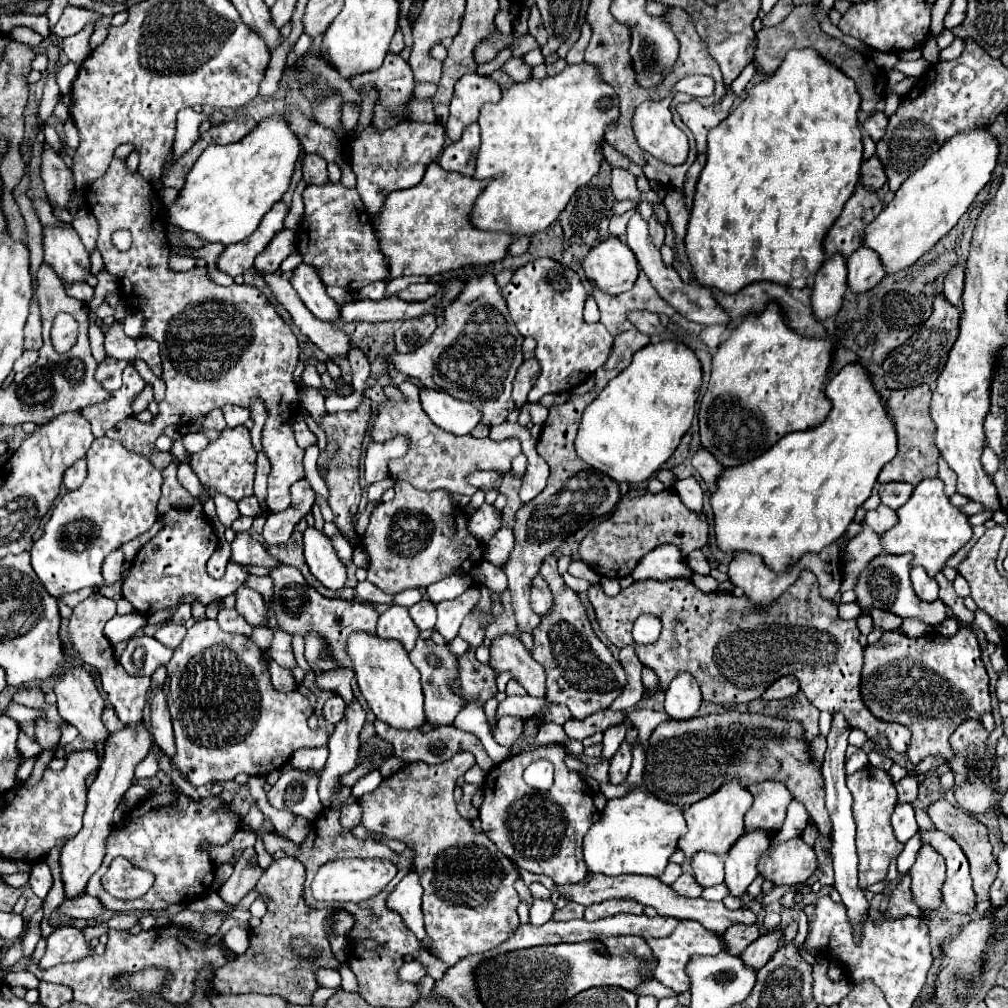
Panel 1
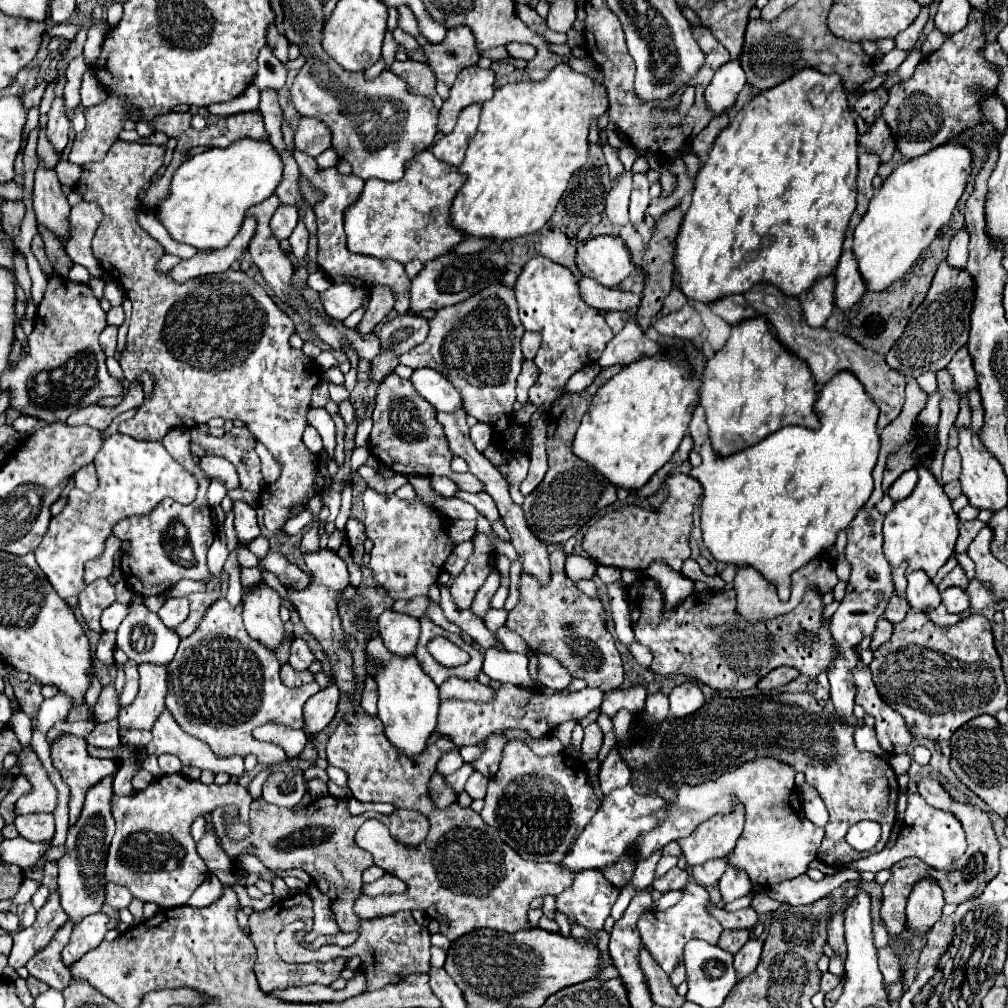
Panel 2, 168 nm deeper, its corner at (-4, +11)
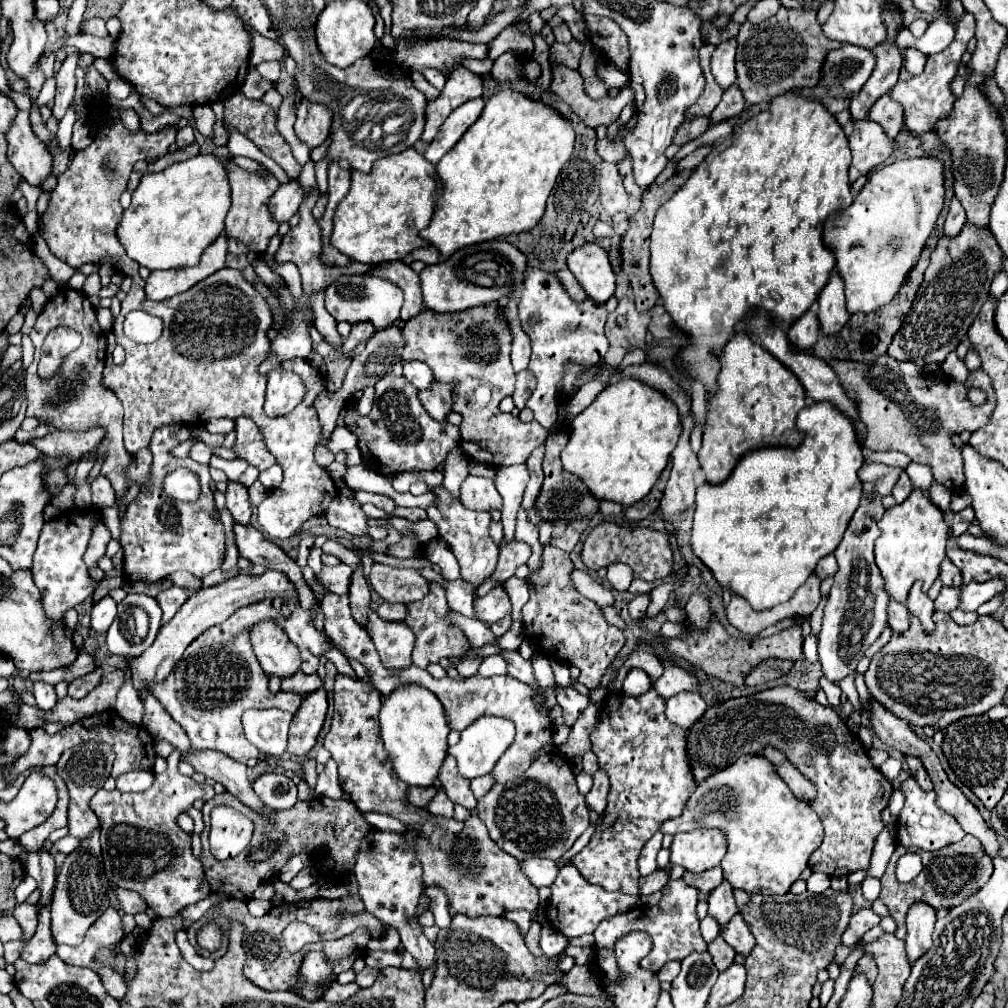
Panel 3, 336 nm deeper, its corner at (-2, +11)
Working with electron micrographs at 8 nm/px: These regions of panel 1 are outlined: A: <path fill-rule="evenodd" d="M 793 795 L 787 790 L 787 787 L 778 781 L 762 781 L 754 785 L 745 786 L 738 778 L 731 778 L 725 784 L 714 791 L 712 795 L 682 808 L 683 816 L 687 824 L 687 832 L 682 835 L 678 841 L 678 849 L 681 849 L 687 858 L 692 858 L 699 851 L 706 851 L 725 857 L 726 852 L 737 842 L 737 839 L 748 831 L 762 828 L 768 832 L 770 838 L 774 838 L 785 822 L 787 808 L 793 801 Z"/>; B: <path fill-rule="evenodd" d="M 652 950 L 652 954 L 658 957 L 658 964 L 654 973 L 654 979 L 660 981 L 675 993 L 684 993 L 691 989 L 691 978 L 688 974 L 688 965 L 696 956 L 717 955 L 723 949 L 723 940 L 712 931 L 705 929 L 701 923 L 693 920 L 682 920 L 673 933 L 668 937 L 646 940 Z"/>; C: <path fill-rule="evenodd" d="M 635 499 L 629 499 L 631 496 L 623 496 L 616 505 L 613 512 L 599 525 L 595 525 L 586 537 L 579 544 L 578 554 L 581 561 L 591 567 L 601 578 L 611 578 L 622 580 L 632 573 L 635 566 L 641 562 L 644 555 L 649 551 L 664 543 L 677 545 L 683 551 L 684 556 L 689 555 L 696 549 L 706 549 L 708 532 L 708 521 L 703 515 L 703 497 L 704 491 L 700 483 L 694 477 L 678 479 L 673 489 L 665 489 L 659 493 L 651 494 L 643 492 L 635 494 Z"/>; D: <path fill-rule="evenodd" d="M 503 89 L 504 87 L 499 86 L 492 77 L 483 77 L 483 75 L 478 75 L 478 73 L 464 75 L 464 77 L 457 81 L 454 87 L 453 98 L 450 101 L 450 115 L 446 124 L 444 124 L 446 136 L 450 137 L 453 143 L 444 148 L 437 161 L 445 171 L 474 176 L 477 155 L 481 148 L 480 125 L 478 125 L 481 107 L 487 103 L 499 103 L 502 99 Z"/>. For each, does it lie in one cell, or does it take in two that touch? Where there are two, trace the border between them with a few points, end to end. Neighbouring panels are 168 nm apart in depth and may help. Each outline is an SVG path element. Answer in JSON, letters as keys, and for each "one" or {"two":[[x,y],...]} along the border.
{"A":{"two":[[747,786],[746,788],[753,799],[750,807],[744,813],[745,832]]},"B":"one","C":{"two":[[673,488],[680,500],[691,511],[702,515]]},"D":{"two":[[477,122],[469,124],[462,131],[460,138],[453,142]]}}

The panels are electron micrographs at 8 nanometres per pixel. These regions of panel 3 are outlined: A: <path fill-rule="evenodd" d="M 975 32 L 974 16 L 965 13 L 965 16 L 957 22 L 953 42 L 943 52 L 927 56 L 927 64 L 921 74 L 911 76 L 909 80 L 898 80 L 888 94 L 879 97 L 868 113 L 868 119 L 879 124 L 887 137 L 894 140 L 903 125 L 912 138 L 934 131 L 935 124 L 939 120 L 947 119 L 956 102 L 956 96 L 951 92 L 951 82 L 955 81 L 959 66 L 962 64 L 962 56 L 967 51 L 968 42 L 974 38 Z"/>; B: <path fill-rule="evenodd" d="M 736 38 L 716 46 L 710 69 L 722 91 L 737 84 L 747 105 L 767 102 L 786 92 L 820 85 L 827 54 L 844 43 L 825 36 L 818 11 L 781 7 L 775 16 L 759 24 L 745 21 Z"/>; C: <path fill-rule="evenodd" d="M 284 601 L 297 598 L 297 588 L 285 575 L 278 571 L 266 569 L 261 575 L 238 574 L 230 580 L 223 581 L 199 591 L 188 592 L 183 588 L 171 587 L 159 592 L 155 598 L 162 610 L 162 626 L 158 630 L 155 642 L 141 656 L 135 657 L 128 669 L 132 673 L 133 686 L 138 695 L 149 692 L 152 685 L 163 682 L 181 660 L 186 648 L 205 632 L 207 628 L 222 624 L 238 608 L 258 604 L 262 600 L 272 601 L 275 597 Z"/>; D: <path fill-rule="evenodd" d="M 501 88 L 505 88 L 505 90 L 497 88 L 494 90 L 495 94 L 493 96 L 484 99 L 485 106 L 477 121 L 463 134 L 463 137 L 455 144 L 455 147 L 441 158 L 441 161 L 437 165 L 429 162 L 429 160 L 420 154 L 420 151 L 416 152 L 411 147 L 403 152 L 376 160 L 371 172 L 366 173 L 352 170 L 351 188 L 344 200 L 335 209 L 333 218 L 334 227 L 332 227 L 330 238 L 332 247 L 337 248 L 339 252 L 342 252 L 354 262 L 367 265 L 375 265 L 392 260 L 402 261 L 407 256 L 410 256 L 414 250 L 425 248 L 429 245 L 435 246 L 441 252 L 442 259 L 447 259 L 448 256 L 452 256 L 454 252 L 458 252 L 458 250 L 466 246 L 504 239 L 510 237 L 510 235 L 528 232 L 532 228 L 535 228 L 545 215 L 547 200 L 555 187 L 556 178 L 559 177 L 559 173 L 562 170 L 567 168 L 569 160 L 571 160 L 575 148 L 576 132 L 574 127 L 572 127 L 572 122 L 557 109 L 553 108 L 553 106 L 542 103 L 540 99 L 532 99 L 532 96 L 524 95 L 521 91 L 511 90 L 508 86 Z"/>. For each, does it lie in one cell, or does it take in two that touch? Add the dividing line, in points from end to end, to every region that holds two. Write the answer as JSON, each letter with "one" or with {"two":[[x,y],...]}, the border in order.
{"A":{"two":[[888,92],[901,106],[904,124]]},"B":{"two":[[736,38],[735,60],[736,82]]},"C":{"two":[[190,593],[177,611],[162,624]]},"D":{"two":[[436,165],[435,171],[441,192],[435,200],[430,221],[419,233],[430,244]]}}

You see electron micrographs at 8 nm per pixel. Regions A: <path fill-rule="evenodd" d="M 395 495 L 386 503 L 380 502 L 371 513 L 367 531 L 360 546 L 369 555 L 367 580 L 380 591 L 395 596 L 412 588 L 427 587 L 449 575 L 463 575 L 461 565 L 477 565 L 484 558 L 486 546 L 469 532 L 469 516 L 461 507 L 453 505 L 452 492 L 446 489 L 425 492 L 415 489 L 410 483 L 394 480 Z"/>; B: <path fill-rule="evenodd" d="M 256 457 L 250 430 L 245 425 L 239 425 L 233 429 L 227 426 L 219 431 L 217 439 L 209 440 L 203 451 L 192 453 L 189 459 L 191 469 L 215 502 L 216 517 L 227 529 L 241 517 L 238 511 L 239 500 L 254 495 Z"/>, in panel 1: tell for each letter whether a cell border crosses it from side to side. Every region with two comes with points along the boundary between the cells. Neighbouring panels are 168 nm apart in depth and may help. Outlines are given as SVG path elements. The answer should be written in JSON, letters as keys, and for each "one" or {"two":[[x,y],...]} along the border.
{"A":"one","B":{"two":[[210,494],[222,493],[238,501]]}}

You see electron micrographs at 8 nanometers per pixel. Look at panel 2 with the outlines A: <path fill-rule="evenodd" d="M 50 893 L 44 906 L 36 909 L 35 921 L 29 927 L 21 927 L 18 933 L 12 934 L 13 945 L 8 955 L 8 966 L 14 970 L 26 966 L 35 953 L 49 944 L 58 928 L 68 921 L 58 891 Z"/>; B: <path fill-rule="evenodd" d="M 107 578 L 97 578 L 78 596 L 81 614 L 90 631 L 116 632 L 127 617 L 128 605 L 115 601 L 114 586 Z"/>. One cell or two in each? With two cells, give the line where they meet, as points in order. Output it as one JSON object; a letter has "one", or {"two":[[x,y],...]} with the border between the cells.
{"A":"one","B":{"two":[[115,601],[100,614],[99,625],[104,631]]}}

